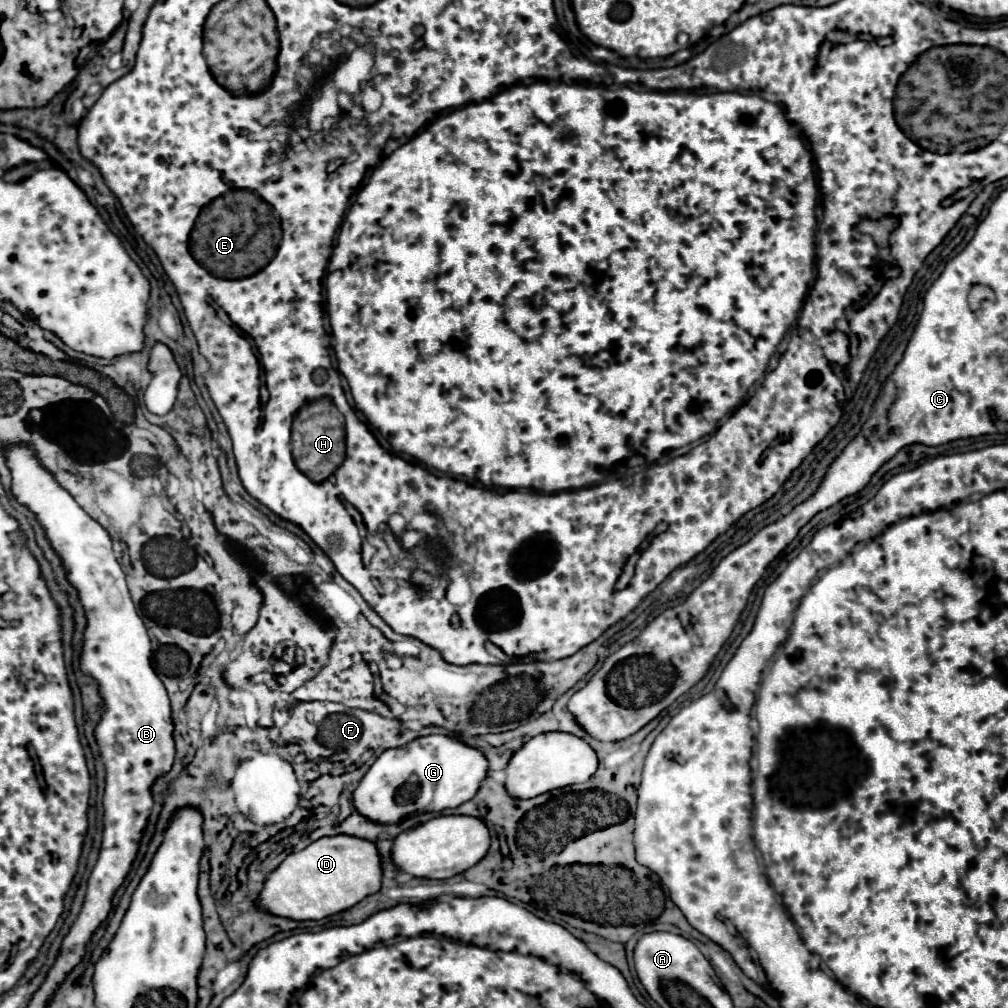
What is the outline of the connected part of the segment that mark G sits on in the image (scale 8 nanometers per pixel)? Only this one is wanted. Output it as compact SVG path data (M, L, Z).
M423 736L413 740L411 744L389 748L375 760L375 764L369 768L369 772L363 776L357 790L353 792L355 808L361 816L367 816L381 824L401 822L413 812L441 812L447 808L457 808L459 804L471 800L477 794L479 786L487 776L487 770L487 758L477 748L471 748L469 744L463 744L449 736Z

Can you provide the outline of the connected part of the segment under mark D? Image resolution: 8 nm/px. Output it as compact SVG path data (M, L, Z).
M337 834L329 838L319 838L317 842L309 844L305 850L297 854L289 854L281 862L281 866L267 876L259 902L265 910L277 916L285 916L293 920L321 920L325 916L343 912L359 904L363 898L371 894L377 894L381 890L381 878L383 878L381 860L379 860L379 850L375 848L375 844L371 844L371 840L359 840L357 836Z

